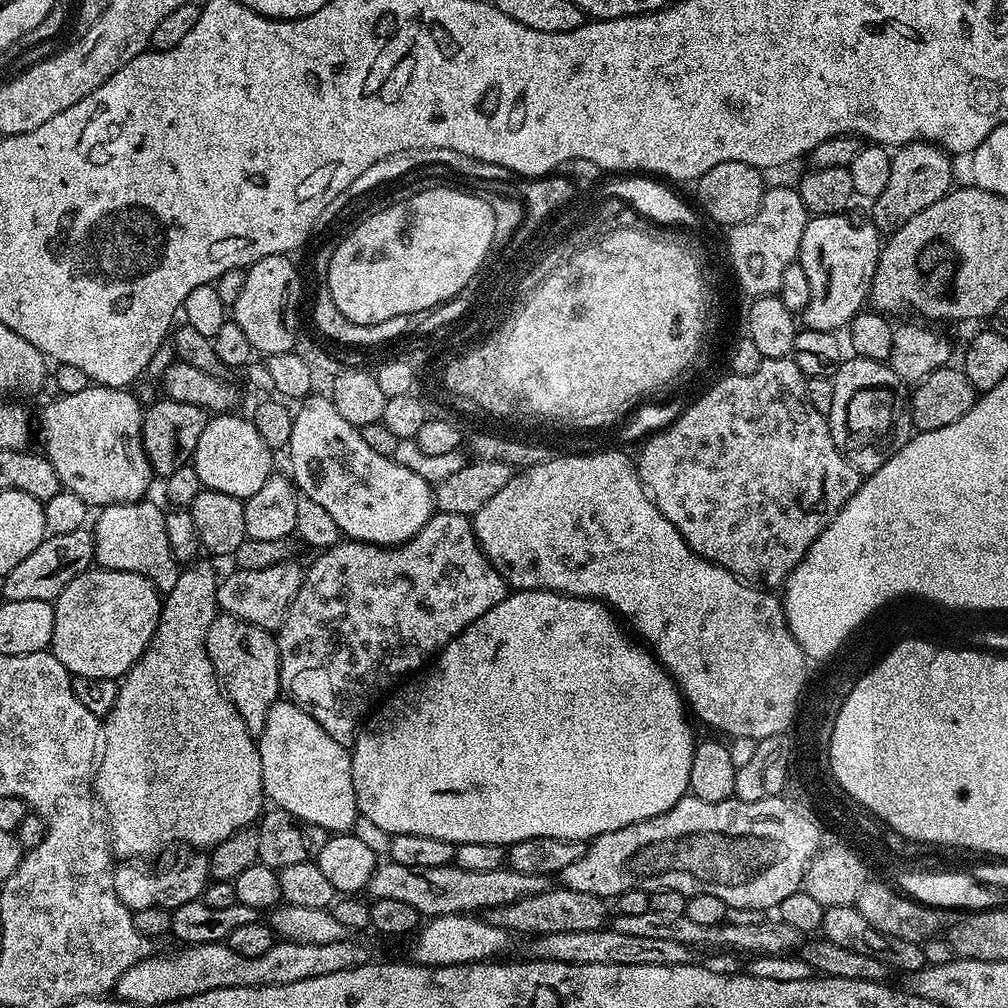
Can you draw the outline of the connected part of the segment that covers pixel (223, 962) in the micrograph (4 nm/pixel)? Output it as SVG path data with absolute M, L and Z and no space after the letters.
M281 939L258 958L242 958L242 954L234 954L234 950L230 950L224 942L184 946L179 949L181 952L172 952L169 956L153 954L130 966L130 970L118 978L114 992L129 1006L163 1006L166 1002L190 998L210 990L290 986L290 982L306 982L306 978L322 978L322 974L338 974L338 970L350 970L369 963L367 946L355 944L351 939L325 944Z

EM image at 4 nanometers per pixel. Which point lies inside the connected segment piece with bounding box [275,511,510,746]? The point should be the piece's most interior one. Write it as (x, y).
(365, 614)

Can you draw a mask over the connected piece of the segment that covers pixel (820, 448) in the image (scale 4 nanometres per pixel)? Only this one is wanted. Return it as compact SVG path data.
M767 358L754 370L754 374L746 374L745 377L728 379L728 383L723 382L715 392L709 396L701 396L691 401L683 409L683 412L668 428L659 432L654 432L639 445L640 457L635 457L634 463L637 472L640 473L640 480L644 483L644 490L649 498L670 518L670 522L682 534L682 538L692 547L702 558L722 566L728 572L733 572L741 580L747 580L748 583L757 585L765 590L776 590L783 585L789 574L802 562L806 550L830 526L830 522L840 511L842 506L855 492L860 489L862 483L862 473L848 461L834 446L834 438L828 429L827 415L818 410L810 402L806 394L807 379L803 370L790 358L776 358L769 360Z

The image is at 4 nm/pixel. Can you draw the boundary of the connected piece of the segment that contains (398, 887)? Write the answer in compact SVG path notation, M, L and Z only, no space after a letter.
M388 860L377 863L374 874L366 889L372 900L394 898L406 902L420 912L421 917L431 918L446 914L480 914L489 908L506 906L518 902L523 896L533 896L545 892L550 887L549 877L538 874L518 874L510 867L498 870L462 870L452 864L442 866L398 866L398 862Z

